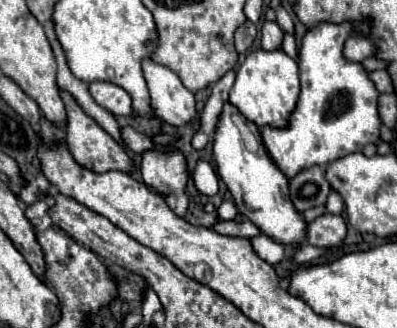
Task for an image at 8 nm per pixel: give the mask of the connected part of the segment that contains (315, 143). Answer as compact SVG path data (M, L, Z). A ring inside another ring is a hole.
M320 23L304 35L298 61L302 91L290 125L286 129L260 129L268 155L288 179L294 179L294 175L306 167L326 167L326 163L334 163L334 159L342 155L362 151L366 143L380 141L380 117L376 111L378 91L360 63L348 63L342 57L346 37L366 31L368 25L360 25L358 29L350 23Z

